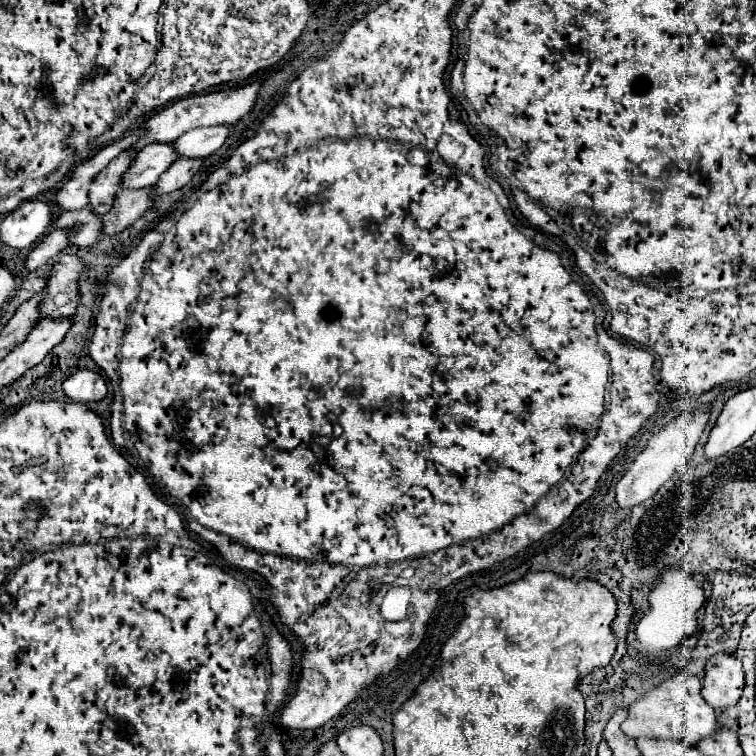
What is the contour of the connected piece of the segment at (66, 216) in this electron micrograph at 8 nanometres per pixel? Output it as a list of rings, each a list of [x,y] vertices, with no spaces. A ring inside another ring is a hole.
[[[81,208],[63,212],[55,220],[55,228],[71,228],[71,244],[75,246],[91,246],[103,234],[103,218],[93,208]]]

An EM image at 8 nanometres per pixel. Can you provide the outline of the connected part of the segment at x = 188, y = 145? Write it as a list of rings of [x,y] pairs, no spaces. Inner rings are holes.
[[[229,124],[193,128],[191,132],[185,132],[179,140],[175,140],[175,148],[179,156],[207,158],[223,146],[223,142],[229,138],[231,132],[233,132],[233,126]]]

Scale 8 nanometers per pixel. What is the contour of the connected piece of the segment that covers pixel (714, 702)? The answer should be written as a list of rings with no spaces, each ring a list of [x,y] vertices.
[[[715,654],[707,660],[701,696],[717,712],[739,702],[745,686],[741,662],[733,654]]]

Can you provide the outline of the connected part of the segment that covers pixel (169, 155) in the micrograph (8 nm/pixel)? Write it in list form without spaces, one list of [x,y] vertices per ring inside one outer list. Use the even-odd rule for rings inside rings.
[[[173,142],[147,144],[135,158],[135,164],[131,164],[131,168],[127,170],[127,176],[123,176],[123,188],[145,188],[157,184],[159,176],[177,158],[179,156],[173,148]]]

